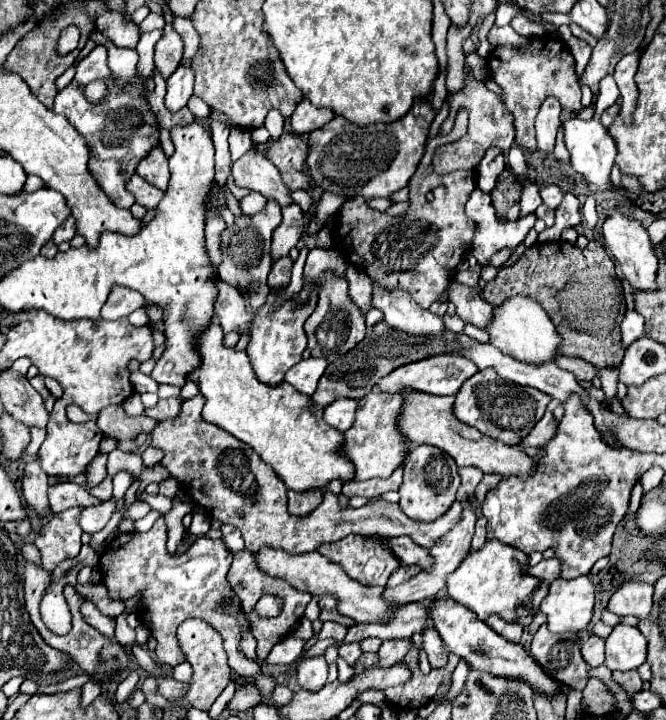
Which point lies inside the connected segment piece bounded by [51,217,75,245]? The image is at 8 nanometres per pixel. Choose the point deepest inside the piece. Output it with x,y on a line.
66,231

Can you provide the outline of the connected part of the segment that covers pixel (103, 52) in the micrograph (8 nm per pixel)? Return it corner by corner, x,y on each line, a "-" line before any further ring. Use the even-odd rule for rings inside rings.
103,45
93,47
93,51
75,63
75,81
85,87
91,81
107,81
111,71
107,67
107,49

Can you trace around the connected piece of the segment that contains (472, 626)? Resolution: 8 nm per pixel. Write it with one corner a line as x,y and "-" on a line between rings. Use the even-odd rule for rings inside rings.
441,597
439,601
435,601
429,617
433,619
435,629
439,631
449,651
459,655
469,665
469,669
487,671
495,677
519,677
519,681
527,681
527,685
531,685
535,693
559,693
559,689
567,689
567,685
559,685
559,681
555,681
551,675
543,673
543,667
531,657
529,651
525,651
525,647
503,639
487,623
479,621
475,613
471,613
471,609
451,601
449,597

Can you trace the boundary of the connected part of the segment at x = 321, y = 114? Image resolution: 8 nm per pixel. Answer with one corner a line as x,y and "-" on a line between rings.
303,99
297,107
295,107
295,113
291,115
291,127
297,135
303,135
303,133
309,133
313,129
319,129
323,127
325,123
329,123
333,119
333,111
331,109
321,109
321,107
315,107
311,105
311,101

